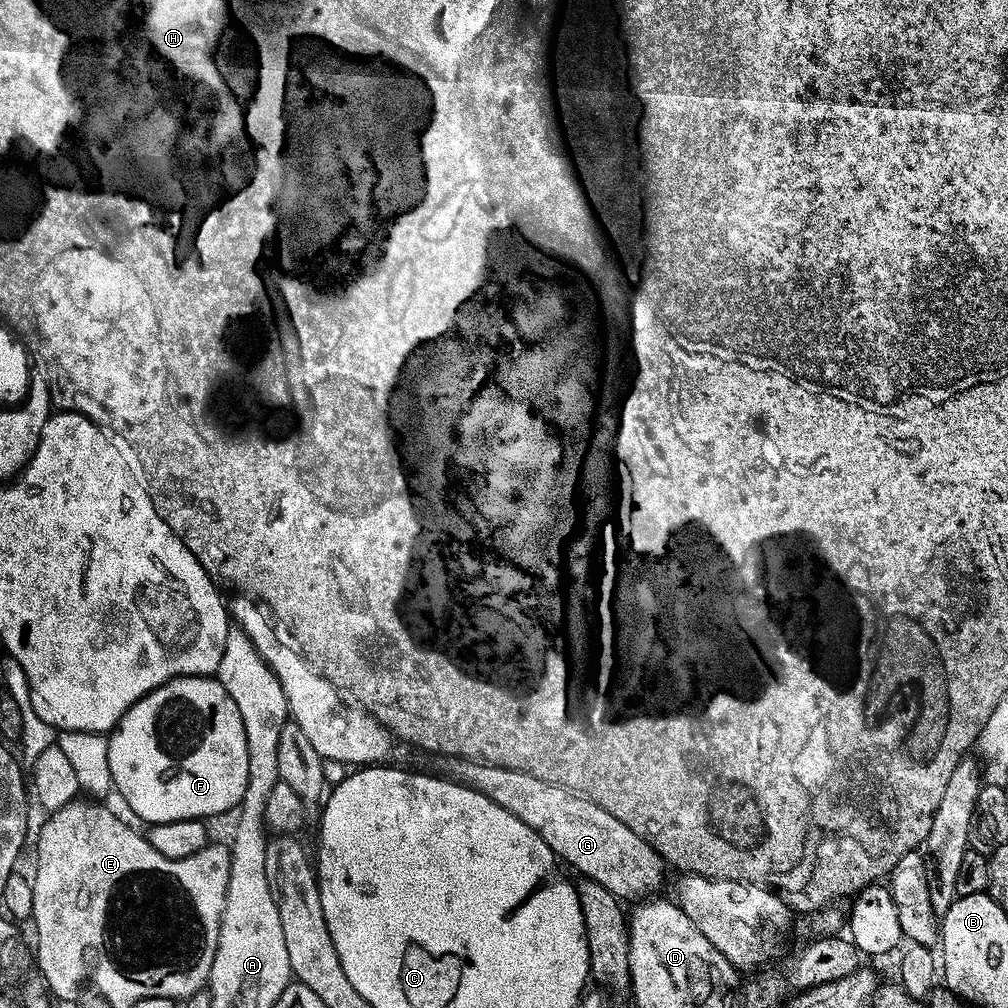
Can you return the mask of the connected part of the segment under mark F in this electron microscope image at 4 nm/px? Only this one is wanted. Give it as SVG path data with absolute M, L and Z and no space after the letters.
M177 676L175 680L158 686L150 694L146 694L120 719L114 731L107 737L109 748L110 774L115 791L120 791L122 799L128 803L128 808L140 820L145 820L145 825L165 824L175 820L199 820L216 816L219 812L231 813L239 805L246 794L248 775L250 774L250 754L246 746L246 730L242 726L242 714L238 714L238 706L234 706L234 698L226 694L220 681L212 676Z

